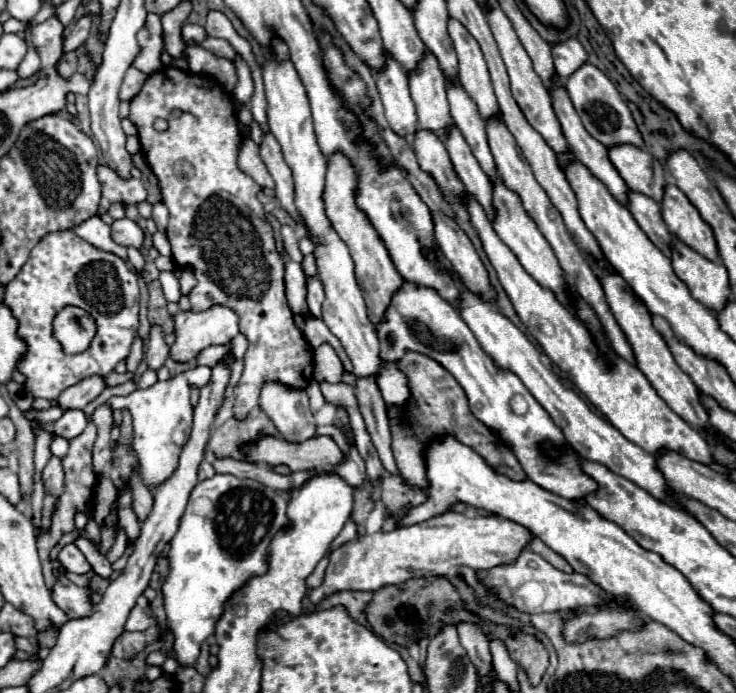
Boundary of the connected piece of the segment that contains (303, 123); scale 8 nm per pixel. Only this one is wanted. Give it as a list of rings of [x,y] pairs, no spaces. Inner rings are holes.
[[[272,40],[272,50],[276,52],[274,60],[268,60],[264,64],[264,86],[266,86],[266,100],[268,100],[268,126],[270,132],[276,136],[276,140],[282,146],[282,154],[286,164],[292,170],[294,178],[294,204],[296,210],[304,222],[304,228],[308,232],[308,238],[314,244],[314,256],[318,266],[318,278],[324,286],[324,302],[322,302],[322,322],[330,328],[330,332],[342,342],[342,348],[346,350],[356,376],[376,376],[378,388],[382,392],[382,398],[388,406],[406,406],[410,398],[410,388],[406,376],[396,368],[394,362],[386,364],[380,360],[380,342],[374,332],[374,326],[370,324],[366,316],[366,304],[362,298],[362,290],[356,284],[354,278],[354,262],[346,248],[346,244],[340,240],[340,236],[334,232],[326,210],[322,202],[324,192],[324,176],[326,176],[326,158],[322,156],[316,134],[312,128],[312,114],[306,98],[306,90],[288,60],[288,48],[282,40]]]

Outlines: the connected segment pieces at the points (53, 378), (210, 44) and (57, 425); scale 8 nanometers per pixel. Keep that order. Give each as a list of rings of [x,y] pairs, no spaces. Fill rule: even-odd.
[[[70,230],[46,234],[32,248],[32,252],[30,252],[26,264],[20,268],[18,276],[14,280],[10,280],[10,284],[6,284],[6,292],[4,292],[4,300],[2,300],[2,304],[6,304],[14,312],[14,318],[18,320],[18,338],[22,338],[26,344],[26,352],[22,356],[22,360],[18,360],[18,372],[26,376],[26,382],[24,382],[26,390],[34,398],[56,400],[60,396],[60,392],[64,392],[68,386],[74,386],[76,382],[80,382],[84,378],[110,374],[120,360],[126,360],[126,356],[130,352],[130,344],[136,336],[138,296],[140,294],[138,294],[136,274],[122,258],[94,248],[92,244],[84,242]],[[64,306],[84,308],[86,312],[90,312],[90,316],[94,316],[96,326],[98,326],[96,338],[92,340],[88,350],[82,354],[76,354],[76,356],[64,354],[62,346],[52,336],[52,320],[54,320],[56,312],[62,310]]]
[[[206,38],[204,42],[186,42],[186,46],[194,46],[194,44],[210,50],[210,52],[214,52],[216,56],[228,58],[228,60],[234,60],[234,54],[236,54],[236,50],[230,46],[230,42],[226,42],[222,38]]]
[[[66,410],[62,414],[62,418],[58,418],[54,422],[54,434],[70,440],[70,438],[78,436],[86,428],[86,424],[88,424],[88,418],[82,410]]]

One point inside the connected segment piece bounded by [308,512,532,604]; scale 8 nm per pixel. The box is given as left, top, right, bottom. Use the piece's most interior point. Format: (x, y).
(431, 548)

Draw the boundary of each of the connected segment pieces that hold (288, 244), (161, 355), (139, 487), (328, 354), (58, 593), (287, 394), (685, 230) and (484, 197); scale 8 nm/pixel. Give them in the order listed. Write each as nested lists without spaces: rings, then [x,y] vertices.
[[[282,226],[282,240],[284,240],[284,248],[286,248],[288,256],[296,262],[302,262],[304,256],[298,250],[298,238],[296,238],[296,232],[290,226]]]
[[[154,326],[150,330],[150,344],[148,344],[148,352],[146,352],[146,364],[150,370],[158,370],[160,366],[164,366],[166,358],[168,358],[168,344],[164,342],[164,334],[160,330],[160,326]]]
[[[134,470],[132,472],[132,478],[130,478],[130,486],[132,486],[132,506],[134,506],[134,512],[138,516],[140,522],[146,520],[150,508],[152,508],[152,494],[150,490],[142,484],[138,472]]]
[[[322,344],[314,350],[314,380],[326,380],[330,384],[338,384],[342,372],[344,366],[330,344]]]
[[[58,574],[54,588],[52,588],[52,600],[54,604],[66,612],[68,618],[82,618],[82,616],[90,616],[92,610],[92,602],[88,600],[90,590],[88,588],[80,588],[76,584],[72,584],[66,574]]]
[[[276,382],[266,384],[260,394],[260,408],[284,440],[302,442],[316,434],[314,416],[304,390],[292,390]]]
[[[666,186],[664,200],[660,202],[660,206],[664,222],[678,240],[682,240],[686,246],[712,262],[720,258],[710,224],[702,220],[700,212],[690,204],[690,200],[686,200],[686,194],[678,186]]]
[[[452,126],[450,132],[448,132],[446,148],[448,148],[450,160],[454,164],[454,170],[456,170],[458,178],[466,186],[466,192],[474,200],[480,202],[488,220],[494,220],[496,212],[494,212],[494,206],[492,206],[492,184],[490,184],[488,176],[482,172],[478,160],[474,160],[474,154],[470,152],[470,146],[466,144],[466,140],[462,138],[462,134],[458,132],[456,126]]]

